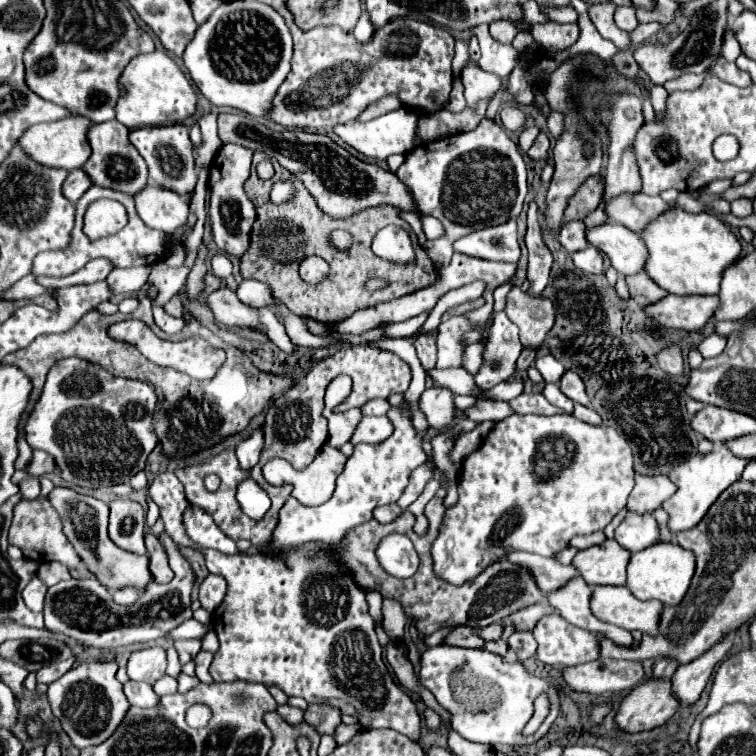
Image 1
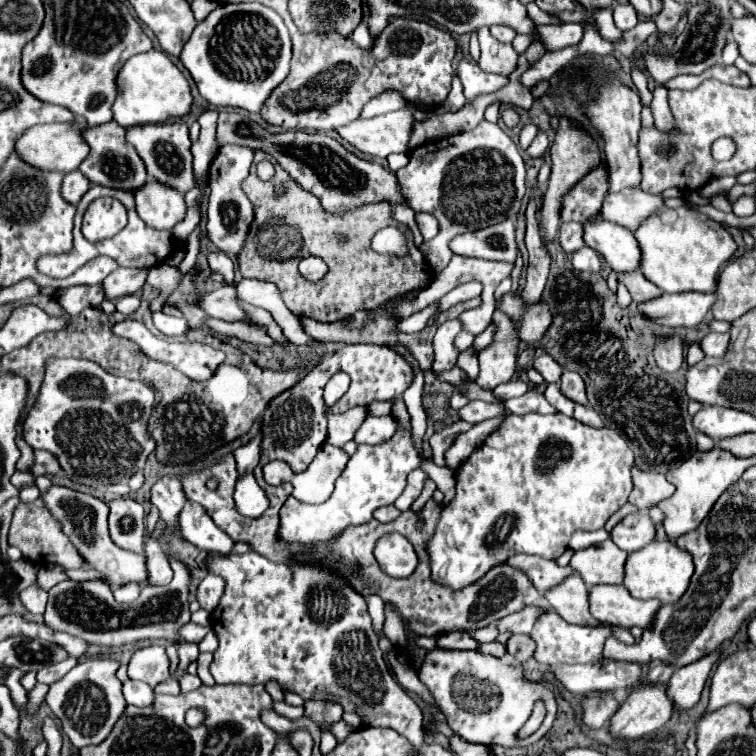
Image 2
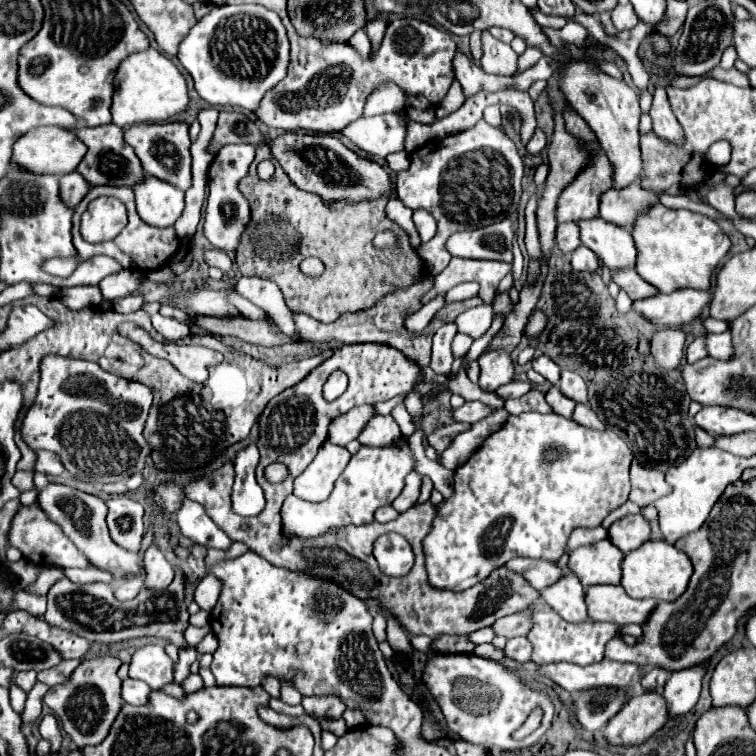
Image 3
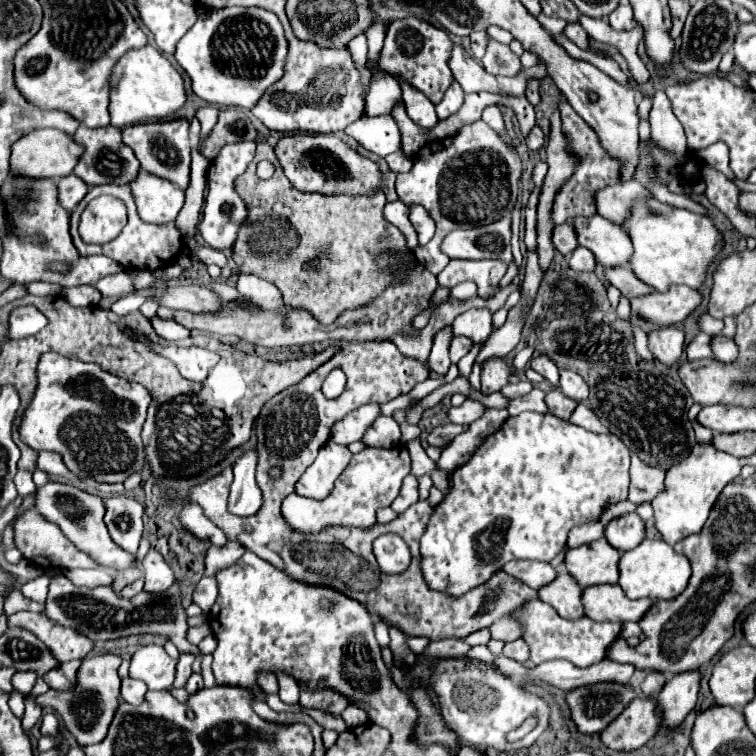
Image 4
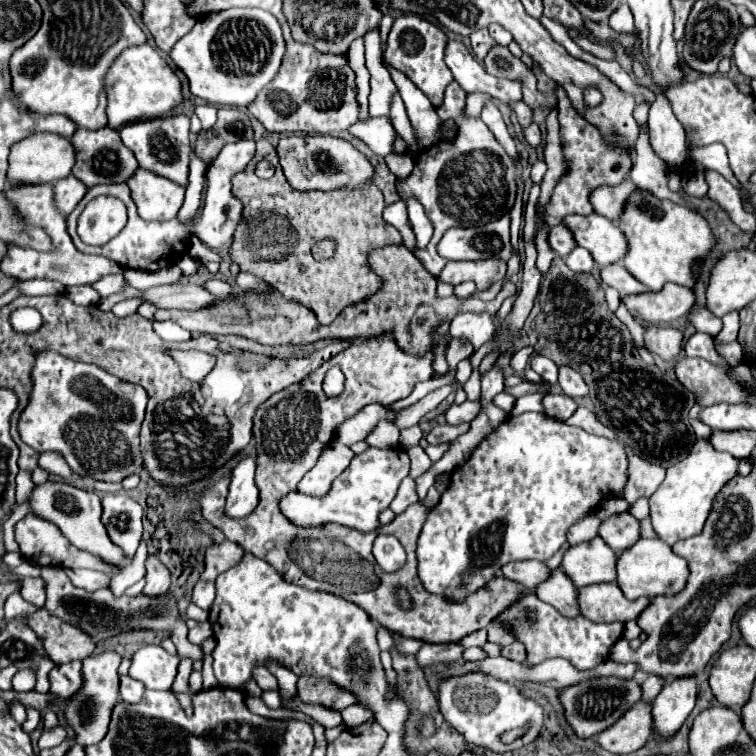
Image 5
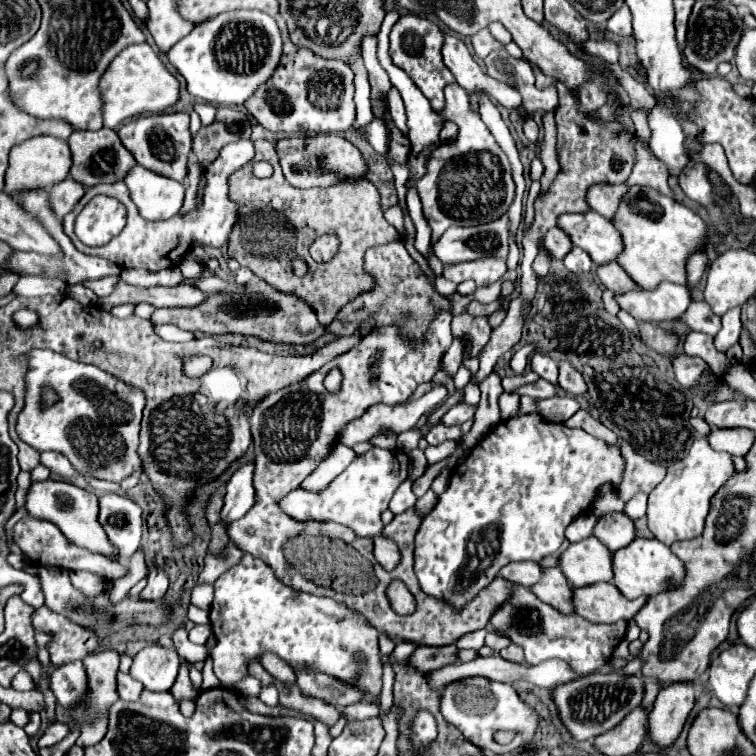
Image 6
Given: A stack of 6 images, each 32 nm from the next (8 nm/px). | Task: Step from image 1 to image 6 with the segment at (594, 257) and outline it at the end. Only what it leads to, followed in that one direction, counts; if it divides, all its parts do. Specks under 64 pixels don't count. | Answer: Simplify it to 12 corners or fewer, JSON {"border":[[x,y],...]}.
{"border":[[572,248],[564,264],[574,274],[592,270],[592,260],[582,248]]}

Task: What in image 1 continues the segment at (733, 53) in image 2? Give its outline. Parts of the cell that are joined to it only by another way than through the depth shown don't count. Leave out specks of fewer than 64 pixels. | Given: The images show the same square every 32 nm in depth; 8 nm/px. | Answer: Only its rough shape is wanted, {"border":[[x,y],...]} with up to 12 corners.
{"border":[[726,28],[721,52],[725,62],[735,62],[740,44]]}

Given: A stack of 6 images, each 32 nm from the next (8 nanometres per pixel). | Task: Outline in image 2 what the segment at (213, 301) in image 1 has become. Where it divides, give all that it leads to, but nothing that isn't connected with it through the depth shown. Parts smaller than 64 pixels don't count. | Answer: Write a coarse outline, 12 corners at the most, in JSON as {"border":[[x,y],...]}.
{"border":[[222,286],[198,304],[224,322],[252,322],[236,302],[236,290]]}

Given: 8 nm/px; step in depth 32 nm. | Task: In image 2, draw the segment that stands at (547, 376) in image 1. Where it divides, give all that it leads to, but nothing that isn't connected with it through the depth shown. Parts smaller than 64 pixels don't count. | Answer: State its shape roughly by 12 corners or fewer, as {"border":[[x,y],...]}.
{"border":[[538,356],[534,368],[546,382],[560,382],[562,366],[552,356]]}

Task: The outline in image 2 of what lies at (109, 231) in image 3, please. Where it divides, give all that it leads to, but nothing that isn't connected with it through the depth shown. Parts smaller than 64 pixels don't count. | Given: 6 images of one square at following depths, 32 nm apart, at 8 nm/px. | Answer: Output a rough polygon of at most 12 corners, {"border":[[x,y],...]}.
{"border":[[114,198],[94,200],[82,232],[104,240],[126,226],[126,208]]}

